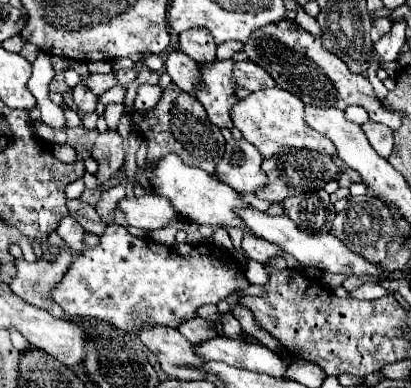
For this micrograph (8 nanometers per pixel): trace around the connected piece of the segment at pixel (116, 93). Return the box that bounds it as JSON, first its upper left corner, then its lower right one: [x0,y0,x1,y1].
[99,85,125,105]

